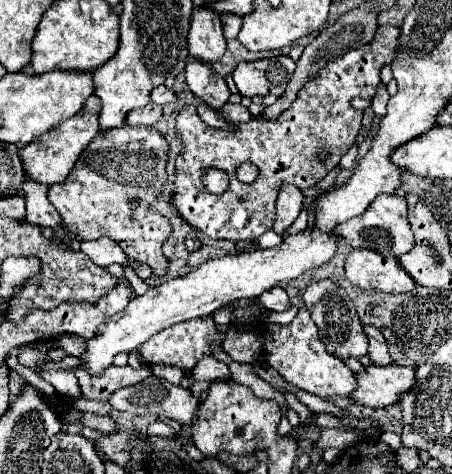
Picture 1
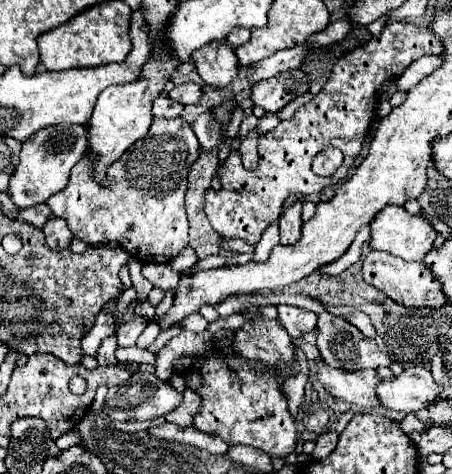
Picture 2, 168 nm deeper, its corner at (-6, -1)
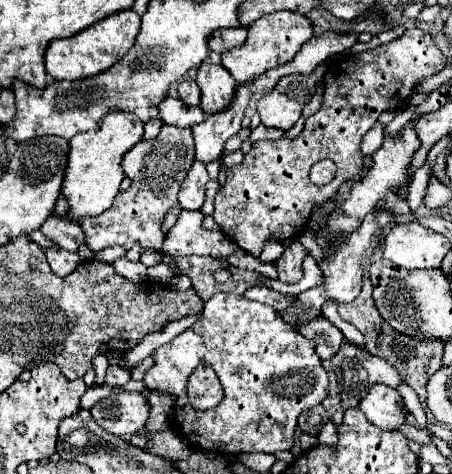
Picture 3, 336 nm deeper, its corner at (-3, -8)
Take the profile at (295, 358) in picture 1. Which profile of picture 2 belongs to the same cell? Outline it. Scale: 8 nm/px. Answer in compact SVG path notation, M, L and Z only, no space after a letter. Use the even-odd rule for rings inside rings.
M315 359L317 367L317 379L325 387L329 395L335 399L341 399L351 405L359 407L377 407L377 395L375 385L379 383L379 375L375 369L365 371L343 371L343 369L331 369L323 359Z

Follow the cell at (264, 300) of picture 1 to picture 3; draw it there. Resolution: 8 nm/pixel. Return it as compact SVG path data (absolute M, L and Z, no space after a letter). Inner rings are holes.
M316 318L296 330L304 338L310 338L316 342L316 354L322 360L330 360L340 350L340 346L346 342L344 334L334 324L330 324L326 318Z

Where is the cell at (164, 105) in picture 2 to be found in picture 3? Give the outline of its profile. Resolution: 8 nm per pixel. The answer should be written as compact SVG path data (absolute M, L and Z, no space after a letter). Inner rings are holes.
M166 98L160 102L160 118L164 124L172 124L178 128L192 128L200 124L206 116L200 106L188 106L180 98Z

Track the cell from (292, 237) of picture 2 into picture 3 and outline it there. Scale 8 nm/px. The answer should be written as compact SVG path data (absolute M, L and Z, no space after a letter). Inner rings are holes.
M298 240L284 242L284 254L276 262L278 268L278 280L296 284L302 280L302 258L308 254L308 250Z

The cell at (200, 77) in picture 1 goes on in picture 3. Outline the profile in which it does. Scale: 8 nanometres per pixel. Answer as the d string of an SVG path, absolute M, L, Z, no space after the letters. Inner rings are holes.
M194 162L192 170L188 172L186 180L182 182L182 188L180 188L180 194L178 194L182 210L200 210L202 208L208 180L210 178L208 178L204 164Z

